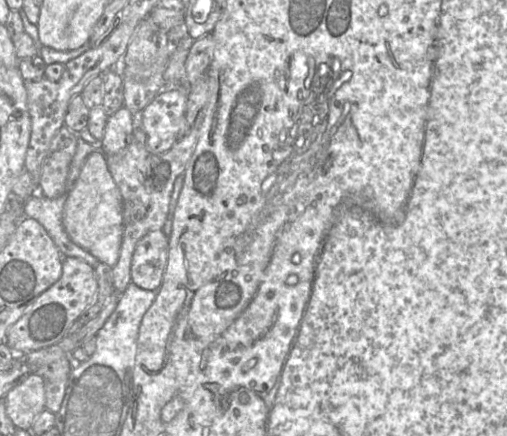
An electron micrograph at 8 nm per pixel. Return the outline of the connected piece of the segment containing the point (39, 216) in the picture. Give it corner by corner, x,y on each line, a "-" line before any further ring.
67,190
63,195
52,199
36,193
26,201
22,201
24,215
43,225
64,257
75,257
91,266
95,266
101,262
88,251
75,244
64,228
63,209
66,198

